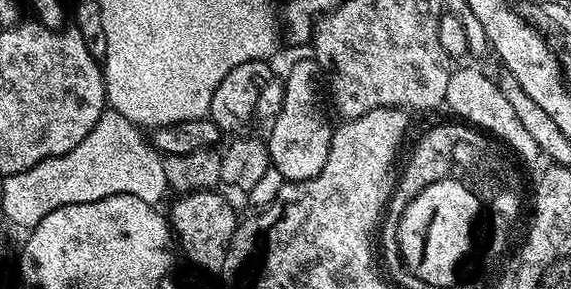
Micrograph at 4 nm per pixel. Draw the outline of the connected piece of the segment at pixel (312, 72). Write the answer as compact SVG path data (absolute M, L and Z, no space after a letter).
M306 57L297 59L293 63L293 68L286 75L283 75L285 85L285 100L281 106L281 111L276 119L272 120L273 135L277 138L277 151L275 147L275 171L278 171L285 181L303 181L315 177L323 169L327 161L327 153L331 149L333 140L334 124L329 124L329 119L325 116L325 111L321 108L321 95L317 92L317 75L319 79L319 68L316 59Z

